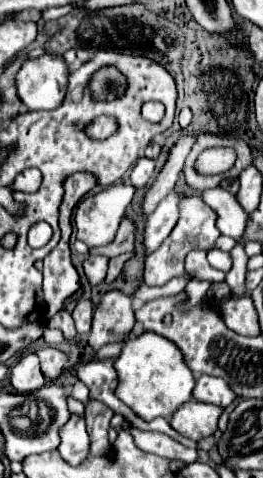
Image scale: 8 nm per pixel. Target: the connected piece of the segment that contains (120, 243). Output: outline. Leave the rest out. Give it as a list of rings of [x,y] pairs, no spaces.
[[[125,215],[121,225],[119,225],[119,231],[115,235],[115,241],[105,245],[105,247],[97,247],[97,249],[91,249],[89,253],[91,255],[105,255],[105,257],[117,257],[121,253],[127,253],[135,247],[135,221]]]

